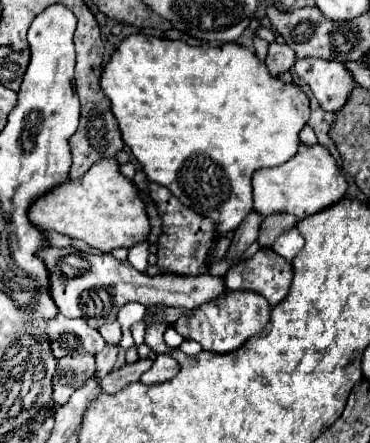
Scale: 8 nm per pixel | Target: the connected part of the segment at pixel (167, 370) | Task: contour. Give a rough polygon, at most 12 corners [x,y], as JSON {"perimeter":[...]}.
{"perimeter":[[158,355],[142,373],[144,385],[170,381],[178,363],[170,355]]}

